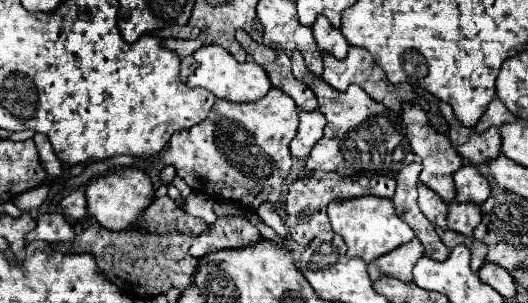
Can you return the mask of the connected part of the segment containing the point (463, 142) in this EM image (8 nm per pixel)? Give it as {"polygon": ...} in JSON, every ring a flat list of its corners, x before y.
{"polygon":[[455,121,449,125,449,139,455,151,475,165,493,161,501,153,501,137,497,127,489,127,485,133,477,133,475,129,463,127,459,121]]}

